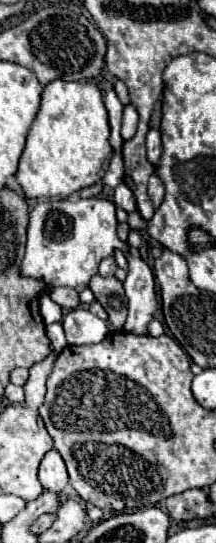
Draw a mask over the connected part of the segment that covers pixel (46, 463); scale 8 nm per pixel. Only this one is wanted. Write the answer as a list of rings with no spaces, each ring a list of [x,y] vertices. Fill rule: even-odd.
[[[52,449],[44,455],[40,469],[38,469],[38,481],[42,483],[44,489],[48,489],[52,493],[60,493],[68,485],[66,465],[56,449]]]

